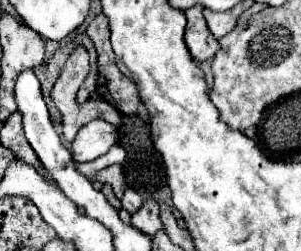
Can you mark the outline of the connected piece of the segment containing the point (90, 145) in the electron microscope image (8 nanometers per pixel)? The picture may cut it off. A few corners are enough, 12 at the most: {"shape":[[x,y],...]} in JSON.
{"shape":[[102,118],[82,126],[72,158],[90,162],[118,144],[118,128]]}

